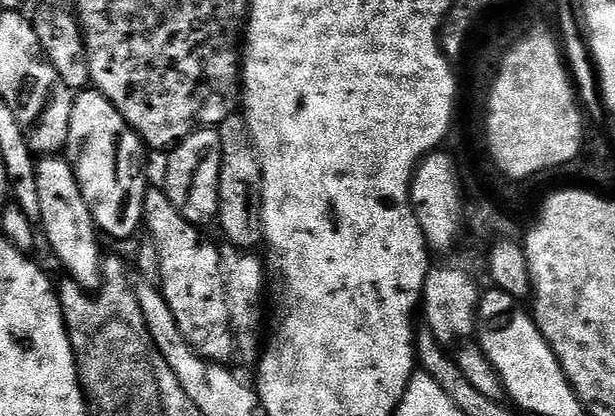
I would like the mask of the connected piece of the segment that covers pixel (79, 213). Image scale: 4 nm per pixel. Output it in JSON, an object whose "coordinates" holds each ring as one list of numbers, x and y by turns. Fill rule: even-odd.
{"coordinates":[[53,154,40,158,36,162,35,171,38,200,41,205,39,223,42,234,43,231,47,234,47,243,51,246,52,253,59,258,60,265,67,270,66,274,78,287,87,291,98,290,102,282,100,236,97,234,93,217,89,213,89,205,85,205,85,197,81,197,75,168,66,158]]}

